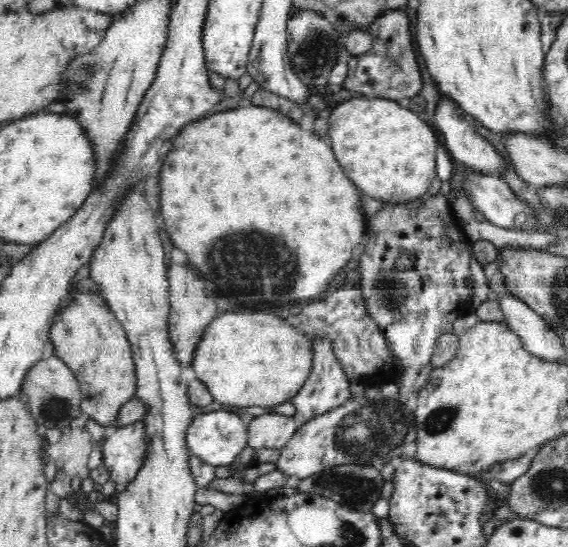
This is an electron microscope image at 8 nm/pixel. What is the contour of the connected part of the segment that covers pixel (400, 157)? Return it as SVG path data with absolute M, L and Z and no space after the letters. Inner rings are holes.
M352 98L336 106L326 138L346 176L364 195L384 203L402 204L428 192L436 174L438 138L430 123L404 104L384 98Z

